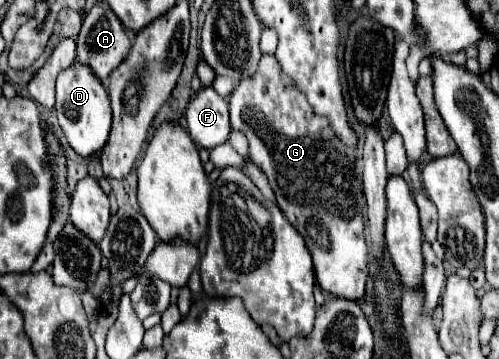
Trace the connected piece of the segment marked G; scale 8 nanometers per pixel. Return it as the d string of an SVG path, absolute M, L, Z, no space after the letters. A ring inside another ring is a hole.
M263 54L255 76L239 80L229 96L231 128L241 130L249 140L249 160L265 172L277 206L293 228L303 236L315 264L315 276L323 290L333 296L347 300L359 300L365 294L367 276L371 274L371 256L365 240L365 220L363 220L363 190L355 178L355 164L347 156L345 146L337 140L335 132L329 128L329 120L317 116L307 104L305 96L293 86L291 78L285 76L273 54Z

